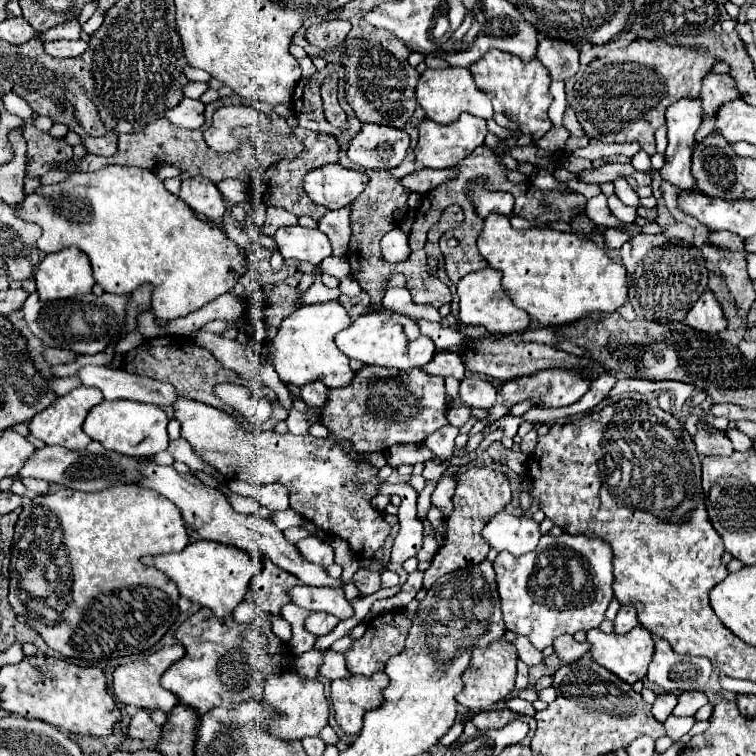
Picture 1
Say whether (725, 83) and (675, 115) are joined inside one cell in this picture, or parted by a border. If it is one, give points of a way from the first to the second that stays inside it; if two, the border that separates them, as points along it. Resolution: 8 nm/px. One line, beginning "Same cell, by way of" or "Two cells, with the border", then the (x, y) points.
Two cells, with the border (697, 142), (695, 135), (698, 131), (698, 128), (700, 128), (703, 122), (703, 108), (702, 99), (700, 95)

